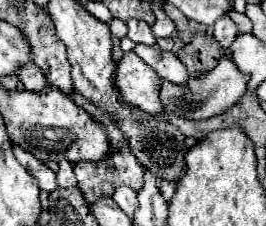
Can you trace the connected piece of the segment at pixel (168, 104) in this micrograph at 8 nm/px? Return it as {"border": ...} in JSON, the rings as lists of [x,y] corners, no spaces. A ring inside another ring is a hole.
{"border":[[[220,58],[220,64],[212,72],[190,78],[188,86],[174,86],[168,80],[162,80],[160,102],[162,102],[162,108],[166,110],[166,114],[184,116],[190,120],[204,120],[204,118],[216,116],[216,114],[228,110],[230,106],[234,106],[244,96],[246,82],[248,82],[248,76],[240,74],[240,70],[236,70],[236,64],[230,58]]]}

